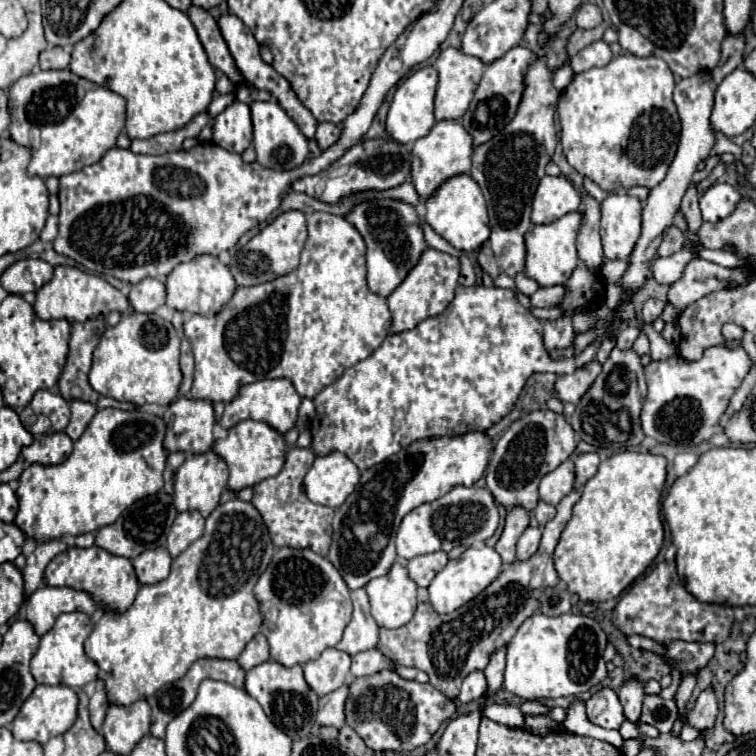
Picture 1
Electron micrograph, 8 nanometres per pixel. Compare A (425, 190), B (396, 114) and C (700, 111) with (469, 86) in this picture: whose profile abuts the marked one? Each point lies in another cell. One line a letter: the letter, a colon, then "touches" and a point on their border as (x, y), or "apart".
A: touches (447, 120)
B: touches (435, 93)
C: apart

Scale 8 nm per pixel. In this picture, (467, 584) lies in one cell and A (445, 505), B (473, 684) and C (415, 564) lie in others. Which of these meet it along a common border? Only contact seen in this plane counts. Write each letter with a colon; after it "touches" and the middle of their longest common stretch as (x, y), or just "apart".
A: touches (475, 544)
B: apart
C: touches (437, 572)

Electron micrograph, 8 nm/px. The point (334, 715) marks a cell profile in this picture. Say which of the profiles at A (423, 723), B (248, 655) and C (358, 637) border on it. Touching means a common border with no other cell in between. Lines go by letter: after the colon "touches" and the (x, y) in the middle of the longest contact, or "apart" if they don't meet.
A: touches (344, 703)
B: apart
C: apart

